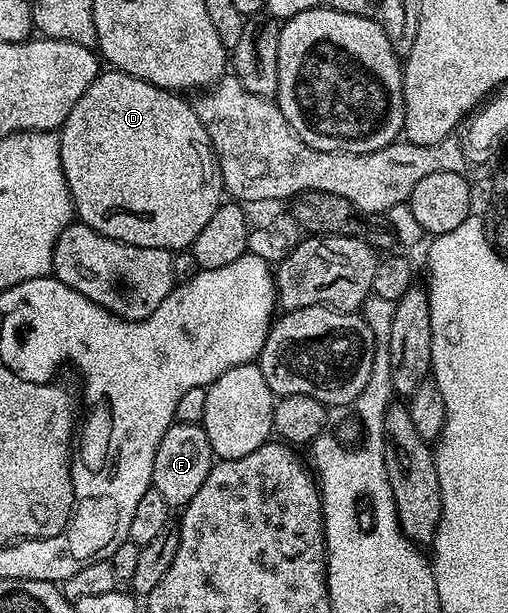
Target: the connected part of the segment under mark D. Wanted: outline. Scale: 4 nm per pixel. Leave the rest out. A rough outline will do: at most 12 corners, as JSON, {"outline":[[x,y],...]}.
{"outline":[[104,70],[57,131],[78,222],[190,248],[224,202],[194,106]]}

